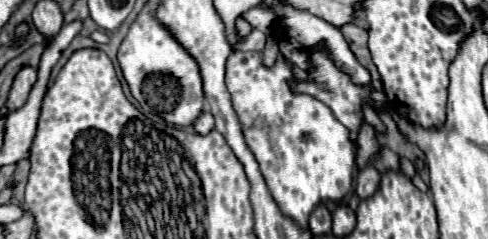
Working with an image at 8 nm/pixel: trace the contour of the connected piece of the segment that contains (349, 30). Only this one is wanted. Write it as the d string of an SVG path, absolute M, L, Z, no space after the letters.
M345 24L345 26L341 28L341 32L343 32L345 40L349 42L349 46L351 46L353 54L357 56L357 60L369 70L373 88L381 92L381 90L383 90L383 84L381 84L379 72L377 72L377 68L375 68L375 64L373 64L373 60L371 60L369 48L367 48L367 28L363 28L363 26L359 26L359 24Z

